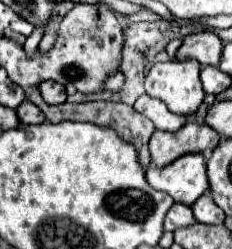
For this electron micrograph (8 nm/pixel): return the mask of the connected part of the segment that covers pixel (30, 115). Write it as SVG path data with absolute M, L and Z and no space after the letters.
M28 99L16 109L16 115L18 115L18 119L20 119L22 125L38 125L38 123L44 123L44 113L32 101L28 101Z

